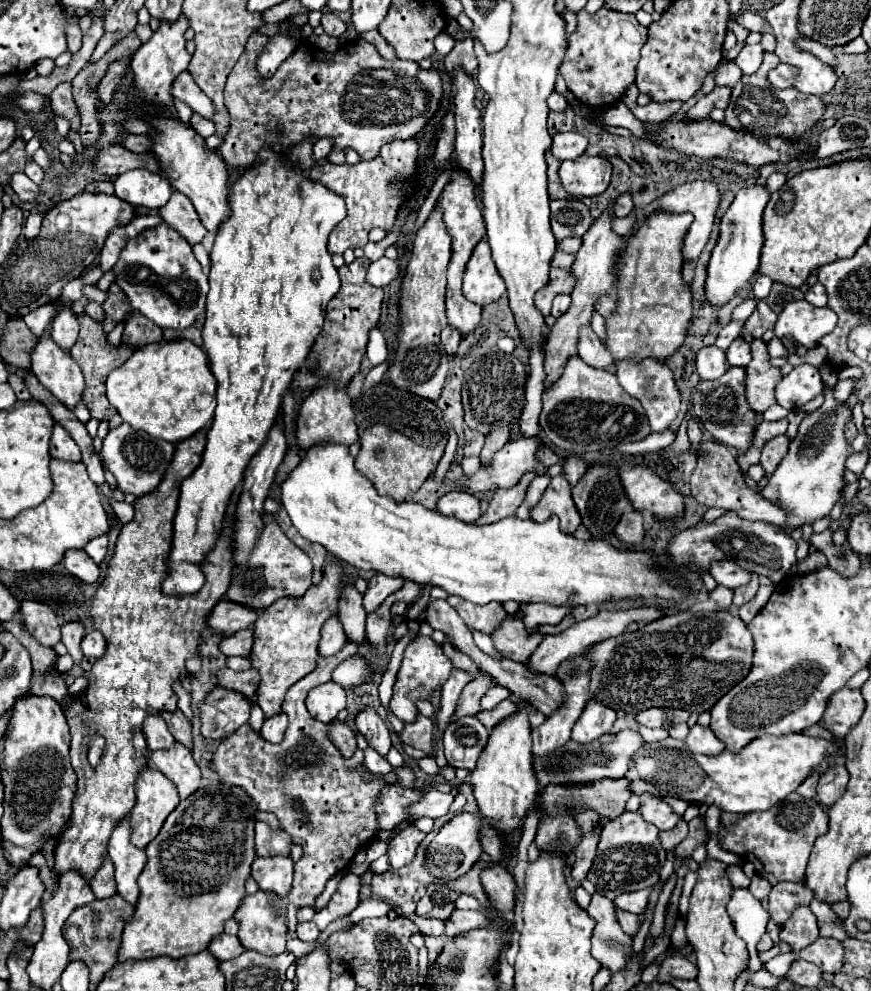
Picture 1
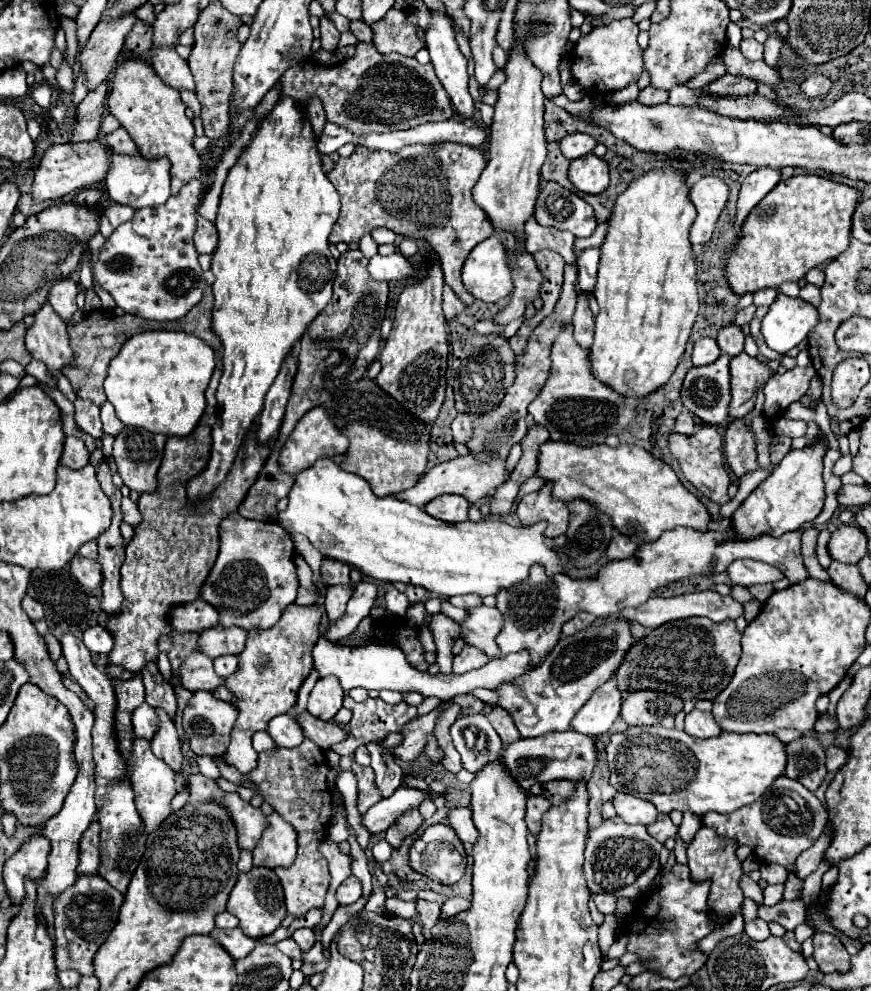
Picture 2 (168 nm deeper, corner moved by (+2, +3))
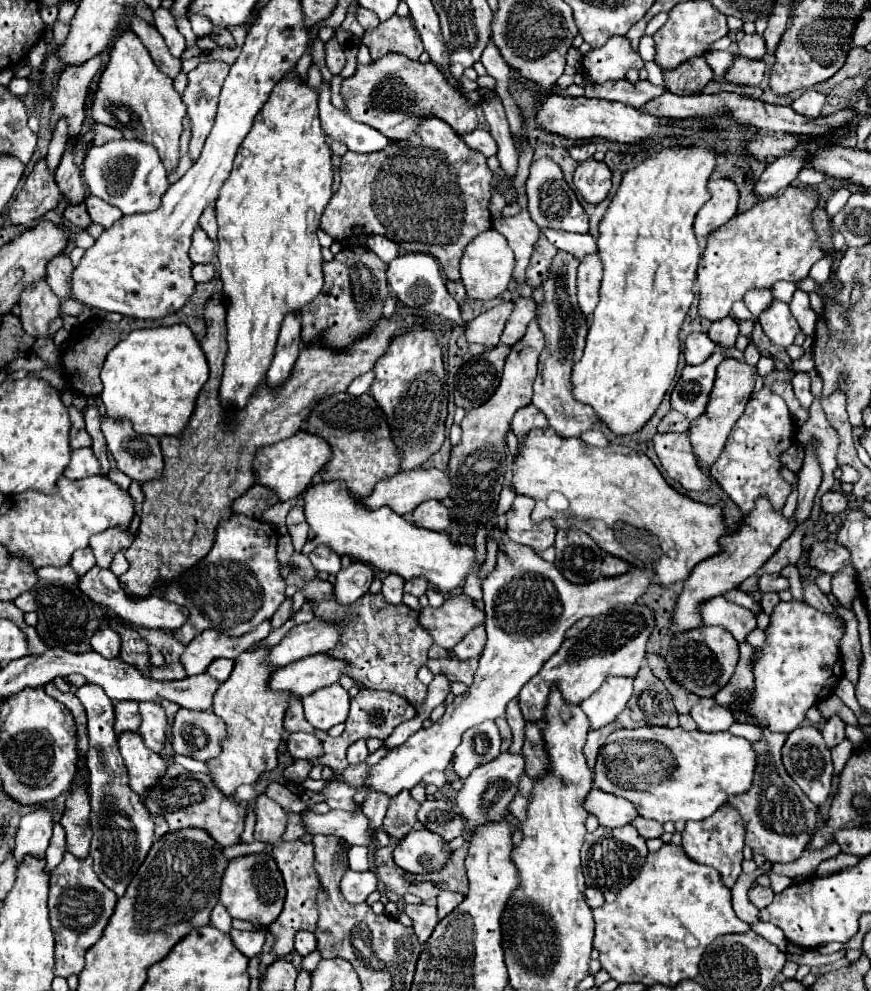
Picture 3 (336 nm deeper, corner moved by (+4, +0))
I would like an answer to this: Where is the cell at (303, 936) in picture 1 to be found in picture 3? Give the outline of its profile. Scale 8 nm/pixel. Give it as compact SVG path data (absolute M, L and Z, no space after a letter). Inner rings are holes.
M298 931L296 933L296 941L294 941L294 949L302 957L306 957L312 951L316 951L316 939L314 939L314 935L310 931Z

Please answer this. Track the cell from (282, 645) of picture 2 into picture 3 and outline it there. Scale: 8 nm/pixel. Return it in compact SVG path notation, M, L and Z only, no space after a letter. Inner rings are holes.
M262 647L252 653L240 653L236 657L232 675L214 693L212 711L226 723L226 739L220 741L222 753L218 755L218 761L210 759L206 765L214 785L224 795L236 795L240 785L254 783L262 773L272 771L278 765L276 749L284 735L282 719L286 713L286 699L290 699L290 695L278 695L266 687L266 675L276 669L258 665L258 657L262 659L266 651L270 651L270 647Z

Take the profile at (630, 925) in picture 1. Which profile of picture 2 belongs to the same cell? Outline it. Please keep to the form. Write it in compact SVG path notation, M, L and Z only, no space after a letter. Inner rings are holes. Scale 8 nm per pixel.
M596 896L594 902L604 916L610 916L616 912L616 896Z

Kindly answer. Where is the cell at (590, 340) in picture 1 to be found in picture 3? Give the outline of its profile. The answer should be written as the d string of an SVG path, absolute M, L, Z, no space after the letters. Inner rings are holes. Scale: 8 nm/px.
M590 253L578 267L578 303L584 315L590 315L598 305L598 289L602 279L602 261L598 253Z

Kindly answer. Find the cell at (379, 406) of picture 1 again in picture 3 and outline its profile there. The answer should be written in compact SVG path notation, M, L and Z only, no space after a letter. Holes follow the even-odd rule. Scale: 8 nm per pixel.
M336 393L324 399L310 413L306 431L322 437L332 447L332 457L320 471L324 483L342 481L352 495L366 497L380 479L398 473L398 451L394 451L386 417L370 395L354 397L348 393Z

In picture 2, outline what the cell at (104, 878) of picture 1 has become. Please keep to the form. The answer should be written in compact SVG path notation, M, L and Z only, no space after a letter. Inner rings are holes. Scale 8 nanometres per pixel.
M92 822L80 840L80 876L96 876L100 868L100 824Z

